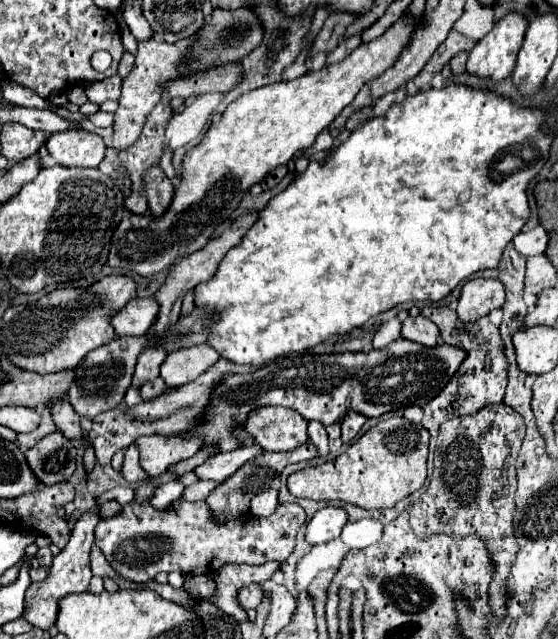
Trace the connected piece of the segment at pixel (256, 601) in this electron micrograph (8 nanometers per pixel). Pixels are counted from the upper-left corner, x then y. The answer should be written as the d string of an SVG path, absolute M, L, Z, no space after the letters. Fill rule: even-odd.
M251 583L251 585L243 587L243 589L239 591L239 595L237 595L241 607L245 607L245 609L257 609L257 607L261 605L263 597L265 597L265 591L263 591L263 587L257 585L257 583Z

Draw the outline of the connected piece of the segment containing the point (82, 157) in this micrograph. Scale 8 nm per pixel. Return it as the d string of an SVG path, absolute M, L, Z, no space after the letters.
M67 131L49 137L49 155L63 167L97 167L105 157L105 141L97 133Z

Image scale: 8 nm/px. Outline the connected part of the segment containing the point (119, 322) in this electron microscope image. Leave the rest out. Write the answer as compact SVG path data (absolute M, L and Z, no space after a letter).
M137 297L133 301L127 303L127 307L123 311L119 311L111 323L117 335L145 335L149 331L149 327L157 321L157 313L159 313L159 303L153 297Z

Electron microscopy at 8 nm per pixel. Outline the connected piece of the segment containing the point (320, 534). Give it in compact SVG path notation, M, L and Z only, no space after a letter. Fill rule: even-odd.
M323 507L307 523L307 541L313 545L337 539L347 523L347 511L341 507Z

